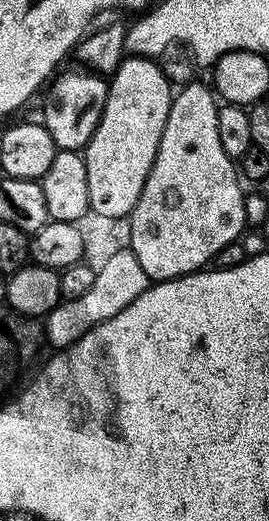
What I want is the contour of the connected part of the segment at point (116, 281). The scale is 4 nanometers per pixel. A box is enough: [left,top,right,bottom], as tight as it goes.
[43,248,150,351]

